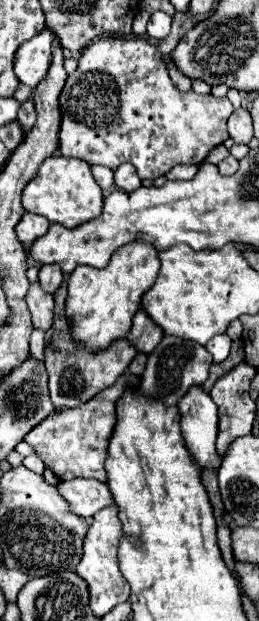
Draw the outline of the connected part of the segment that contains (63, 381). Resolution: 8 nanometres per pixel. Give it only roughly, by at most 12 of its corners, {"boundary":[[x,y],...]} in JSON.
{"boundary":[[55,291],[45,367],[55,411],[111,387],[135,357],[127,339],[85,353]]}

